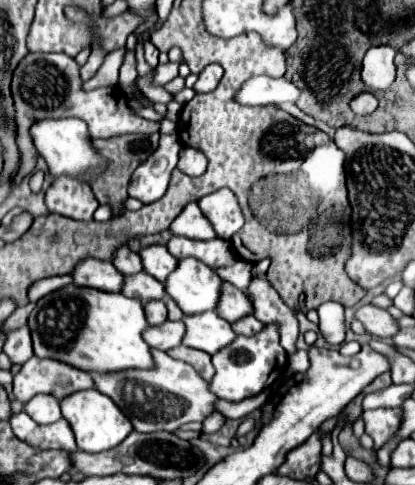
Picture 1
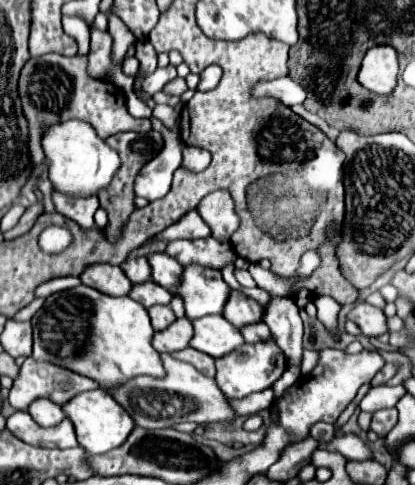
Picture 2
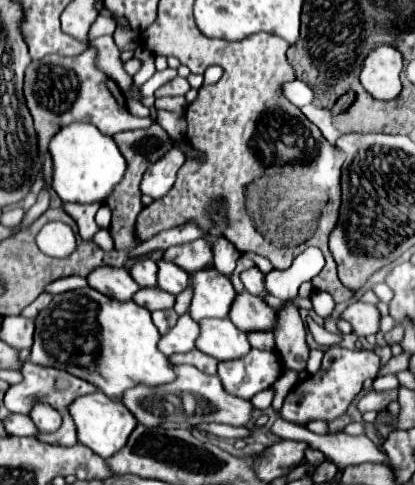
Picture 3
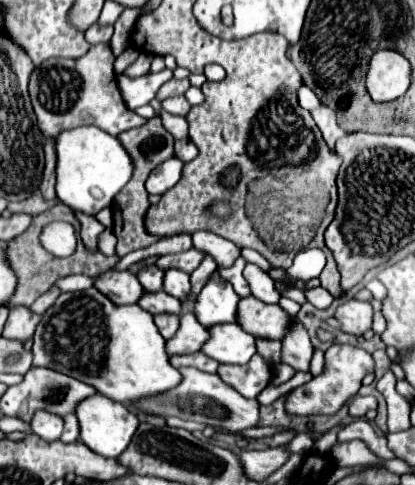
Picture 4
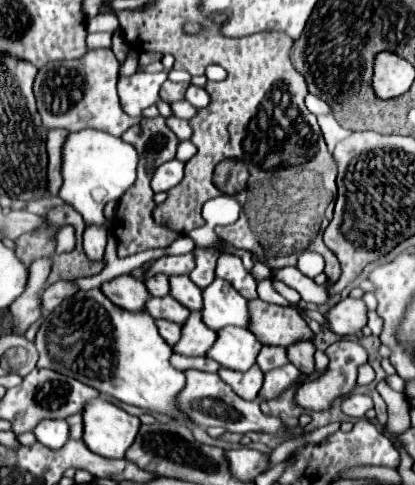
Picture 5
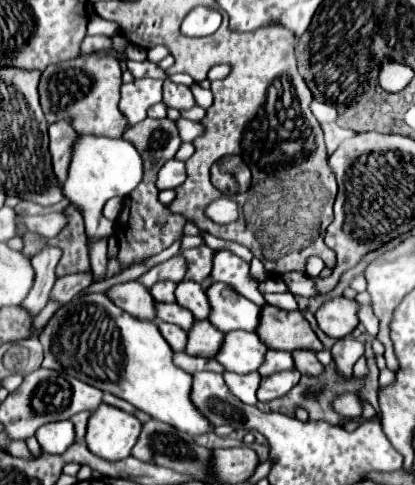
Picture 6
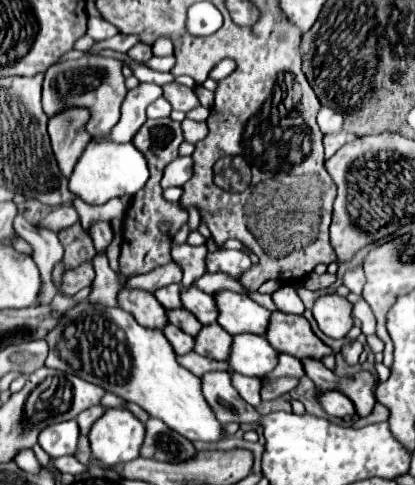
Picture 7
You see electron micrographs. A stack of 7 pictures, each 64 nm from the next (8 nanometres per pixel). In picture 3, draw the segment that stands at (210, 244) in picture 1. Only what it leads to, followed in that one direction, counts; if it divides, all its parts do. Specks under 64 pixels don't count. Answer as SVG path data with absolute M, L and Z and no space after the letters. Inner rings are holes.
M194 240L192 244L168 248L164 252L164 260L168 260L168 262L180 266L182 270L186 270L188 274L192 274L192 272L202 270L212 264L212 250L210 250L208 242Z

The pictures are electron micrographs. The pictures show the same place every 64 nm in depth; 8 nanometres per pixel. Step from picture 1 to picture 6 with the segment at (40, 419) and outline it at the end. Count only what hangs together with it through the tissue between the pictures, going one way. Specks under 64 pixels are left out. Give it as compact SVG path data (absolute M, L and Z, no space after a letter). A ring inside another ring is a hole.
M70 420L44 424L36 432L36 440L40 442L44 452L48 452L48 454L64 454L76 442L74 424Z

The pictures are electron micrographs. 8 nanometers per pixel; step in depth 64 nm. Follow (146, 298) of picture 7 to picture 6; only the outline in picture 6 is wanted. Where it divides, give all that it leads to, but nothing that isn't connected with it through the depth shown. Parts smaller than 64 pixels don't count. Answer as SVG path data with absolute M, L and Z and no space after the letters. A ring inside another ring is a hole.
M126 282L112 286L108 290L108 298L122 308L124 312L132 314L138 320L146 322L158 322L156 316L156 302L152 300L150 292L140 284L140 282Z

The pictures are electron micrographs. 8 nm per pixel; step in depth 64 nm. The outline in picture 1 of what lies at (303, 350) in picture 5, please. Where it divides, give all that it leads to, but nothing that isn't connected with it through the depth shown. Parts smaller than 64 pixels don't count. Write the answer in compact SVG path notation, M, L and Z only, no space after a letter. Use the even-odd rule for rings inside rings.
M252 280L248 294L254 304L254 316L264 324L276 324L280 334L280 344L288 356L296 352L296 340L300 336L300 324L296 312L280 298L280 294L270 286L268 280Z

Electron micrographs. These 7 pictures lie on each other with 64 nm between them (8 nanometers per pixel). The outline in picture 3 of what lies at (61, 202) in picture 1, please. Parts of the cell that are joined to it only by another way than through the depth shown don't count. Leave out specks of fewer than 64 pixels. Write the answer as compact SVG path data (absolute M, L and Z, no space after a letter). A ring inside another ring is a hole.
M64 204L64 210L76 220L76 224L80 228L78 234L84 240L92 240L92 236L100 230L100 226L94 220L94 214L96 214L98 208L100 208L98 204L86 204L86 206L82 206L82 204Z

